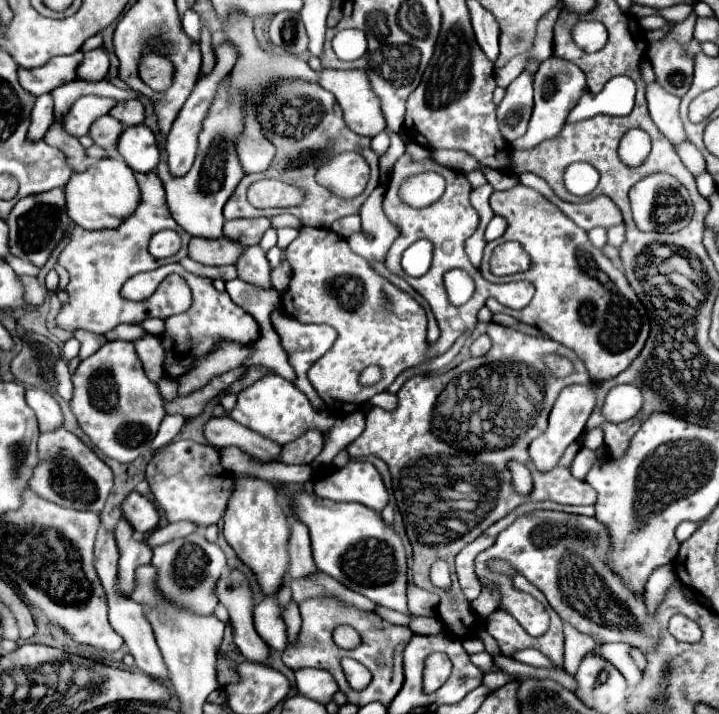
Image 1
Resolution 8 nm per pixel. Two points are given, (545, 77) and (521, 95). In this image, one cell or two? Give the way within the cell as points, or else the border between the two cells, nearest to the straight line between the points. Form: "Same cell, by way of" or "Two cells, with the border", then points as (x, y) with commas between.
Two cells, with the border (513, 144), (515, 140), (518, 140), (520, 137), (523, 137), (526, 134), (532, 116), (532, 111), (534, 108), (534, 69)

